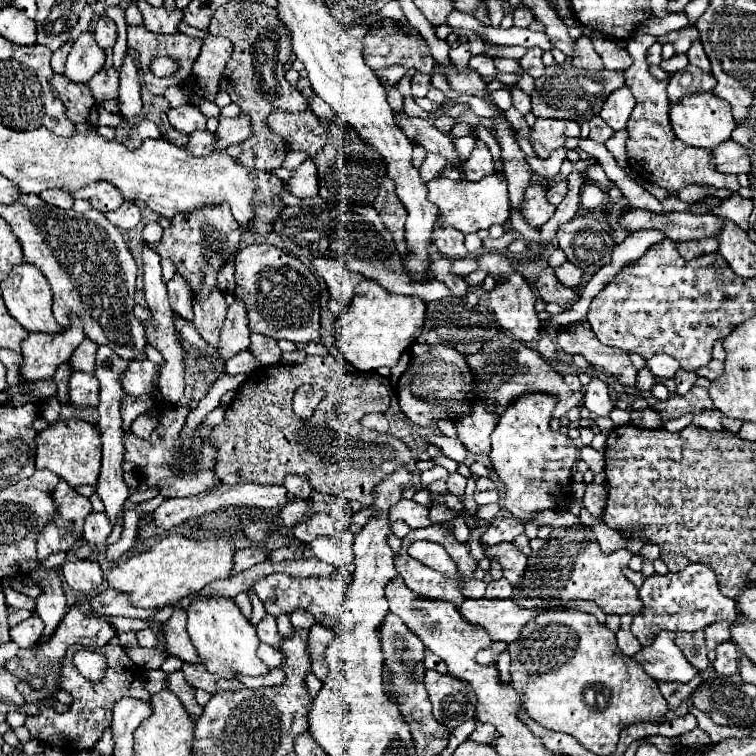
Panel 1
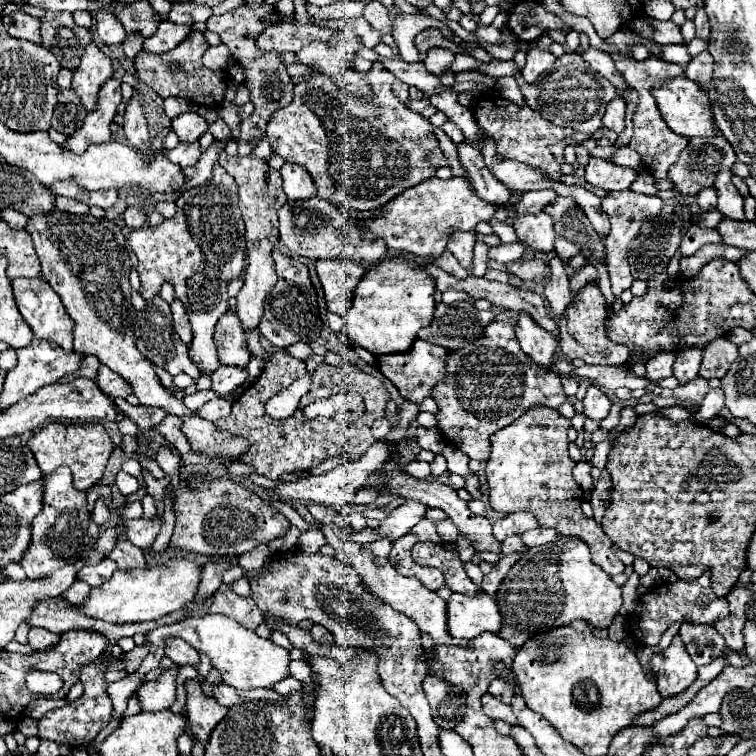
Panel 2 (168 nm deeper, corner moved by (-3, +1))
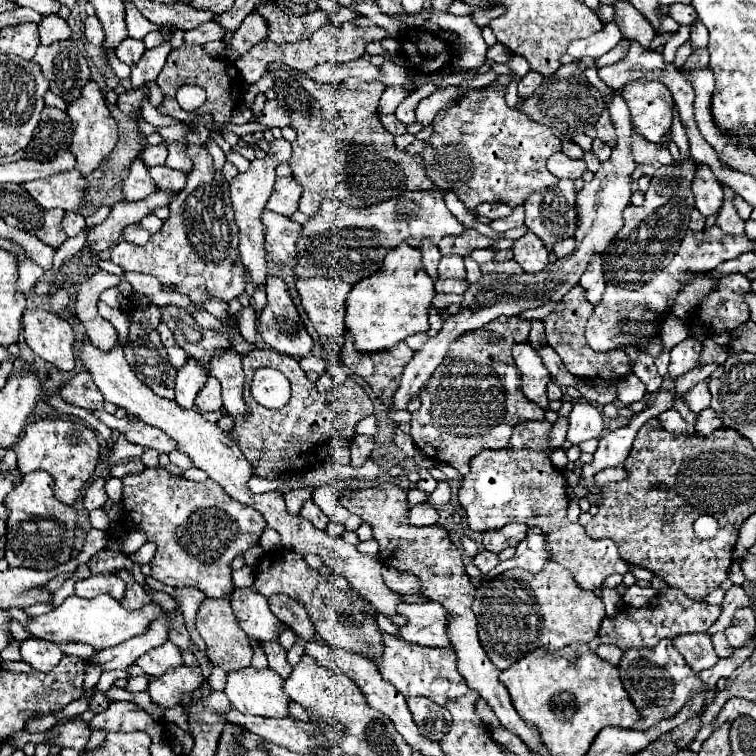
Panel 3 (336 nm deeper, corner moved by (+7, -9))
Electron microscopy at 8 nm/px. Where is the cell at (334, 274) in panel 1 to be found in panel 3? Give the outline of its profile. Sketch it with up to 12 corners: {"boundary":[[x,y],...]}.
{"boundary":[[298,278],[296,290],[318,334],[346,332],[352,284]]}

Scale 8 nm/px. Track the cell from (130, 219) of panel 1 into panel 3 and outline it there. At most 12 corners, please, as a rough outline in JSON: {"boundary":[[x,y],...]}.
{"boundary":[[140,224],[124,228],[122,238],[132,244],[146,244],[150,232]]}

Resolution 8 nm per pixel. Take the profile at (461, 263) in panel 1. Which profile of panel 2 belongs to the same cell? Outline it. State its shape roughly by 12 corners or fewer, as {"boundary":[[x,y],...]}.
{"boundary":[[522,242],[490,248],[488,256],[502,262],[522,258]]}

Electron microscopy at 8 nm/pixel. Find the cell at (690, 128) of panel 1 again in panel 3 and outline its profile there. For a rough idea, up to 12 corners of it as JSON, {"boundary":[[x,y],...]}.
{"boundary":[[660,82],[622,88],[634,128],[650,142],[670,134],[674,98]]}

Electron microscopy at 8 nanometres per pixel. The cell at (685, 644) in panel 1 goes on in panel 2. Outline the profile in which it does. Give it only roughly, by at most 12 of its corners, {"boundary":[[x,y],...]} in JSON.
{"boundary":[[684,622],[680,638],[694,664],[704,666],[726,650],[708,624]]}

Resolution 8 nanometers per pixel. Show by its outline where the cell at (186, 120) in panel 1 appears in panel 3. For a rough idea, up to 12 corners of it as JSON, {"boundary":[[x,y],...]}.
{"boundary":[[184,142],[168,144],[166,166],[190,172]]}

